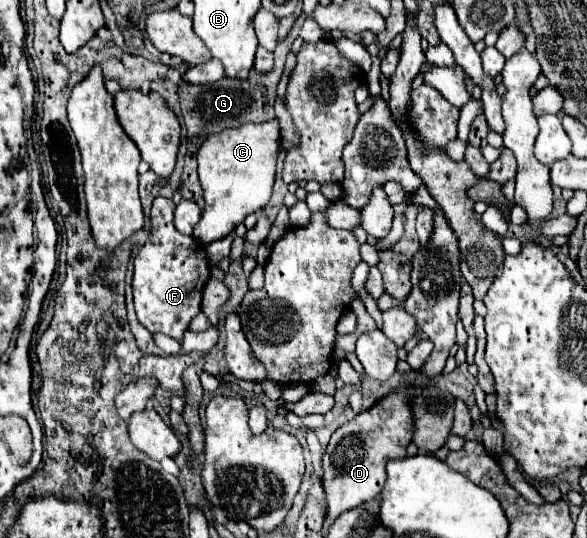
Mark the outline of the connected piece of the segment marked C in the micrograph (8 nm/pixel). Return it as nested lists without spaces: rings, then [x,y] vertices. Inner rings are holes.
[[[279,119],[259,125],[249,123],[233,131],[221,131],[217,135],[209,135],[209,139],[203,141],[197,151],[197,163],[205,209],[193,229],[193,237],[197,241],[207,245],[227,237],[239,223],[245,221],[247,215],[267,207],[275,181],[279,141]]]

